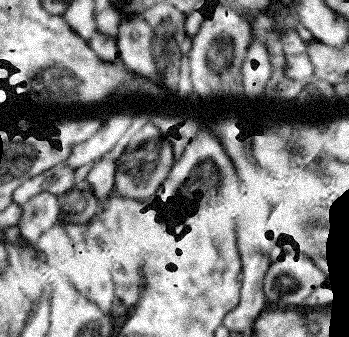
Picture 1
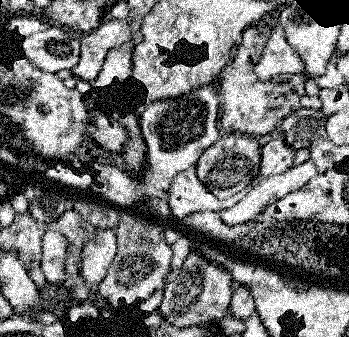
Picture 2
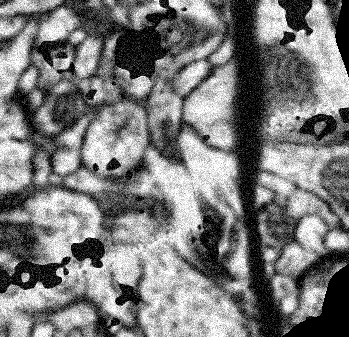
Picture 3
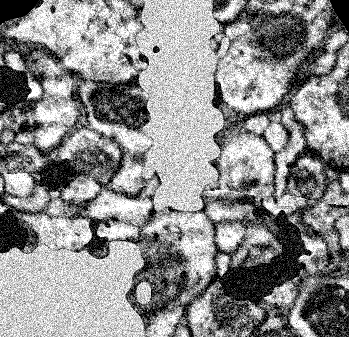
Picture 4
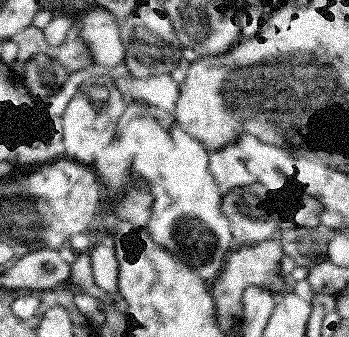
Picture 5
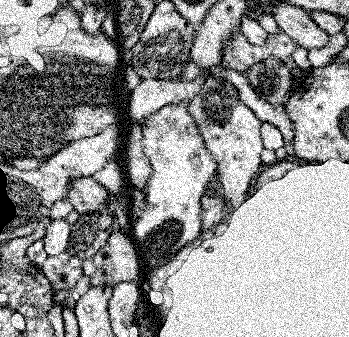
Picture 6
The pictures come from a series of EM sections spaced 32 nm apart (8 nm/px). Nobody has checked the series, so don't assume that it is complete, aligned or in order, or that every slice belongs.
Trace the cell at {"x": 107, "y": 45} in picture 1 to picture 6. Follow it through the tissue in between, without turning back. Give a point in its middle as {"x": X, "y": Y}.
{"x": 92, "y": 16}

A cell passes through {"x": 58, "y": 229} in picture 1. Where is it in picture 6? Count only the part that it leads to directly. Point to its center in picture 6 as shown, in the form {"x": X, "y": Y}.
{"x": 64, "y": 271}

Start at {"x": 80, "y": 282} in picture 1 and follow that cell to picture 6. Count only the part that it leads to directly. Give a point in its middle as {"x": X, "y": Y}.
{"x": 121, "y": 309}

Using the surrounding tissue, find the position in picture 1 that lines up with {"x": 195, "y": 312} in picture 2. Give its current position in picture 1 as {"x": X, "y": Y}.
{"x": 150, "y": 19}

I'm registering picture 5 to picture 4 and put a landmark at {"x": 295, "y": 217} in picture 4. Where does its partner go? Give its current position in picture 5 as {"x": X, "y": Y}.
{"x": 99, "y": 71}

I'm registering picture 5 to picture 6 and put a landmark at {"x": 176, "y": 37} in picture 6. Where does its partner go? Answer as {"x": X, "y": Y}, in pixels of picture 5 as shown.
{"x": 139, "y": 35}

